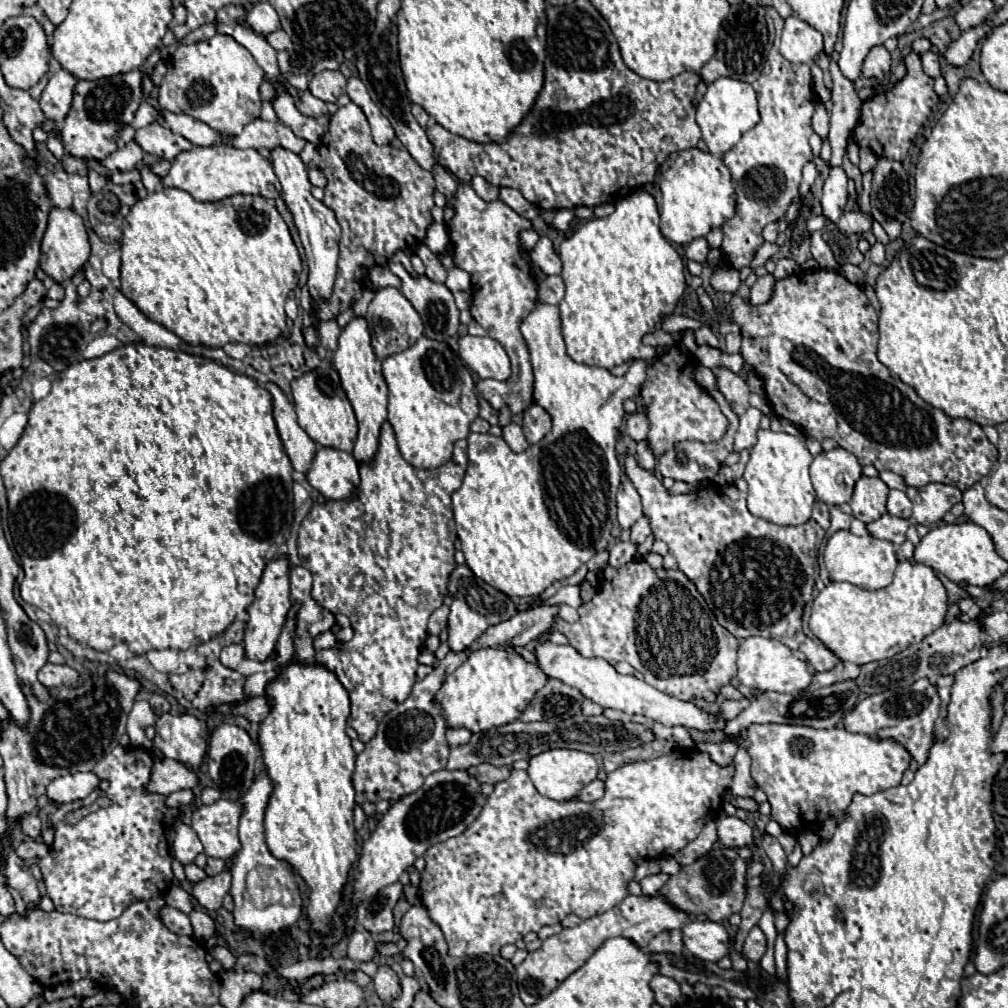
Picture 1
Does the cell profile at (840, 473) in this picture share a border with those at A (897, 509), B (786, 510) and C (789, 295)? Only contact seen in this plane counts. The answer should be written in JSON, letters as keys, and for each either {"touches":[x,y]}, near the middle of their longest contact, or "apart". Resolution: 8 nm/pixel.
{"A":"apart","B":{"touches":[810,479]},"C":{"touches":[851,453]}}

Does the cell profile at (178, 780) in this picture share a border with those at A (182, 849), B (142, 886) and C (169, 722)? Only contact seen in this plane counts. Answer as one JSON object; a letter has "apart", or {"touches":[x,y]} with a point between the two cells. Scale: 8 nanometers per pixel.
{"A":"apart","B":{"touches":[150,782]},"C":{"touches":[179,761]}}

